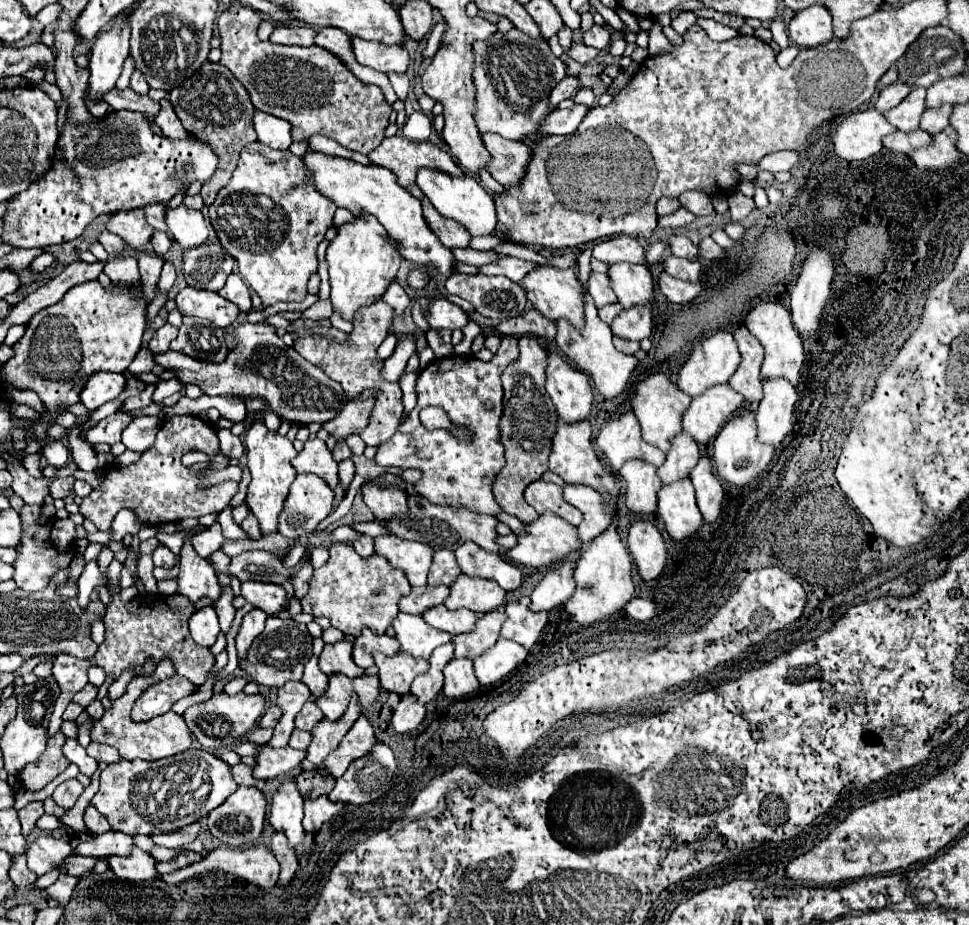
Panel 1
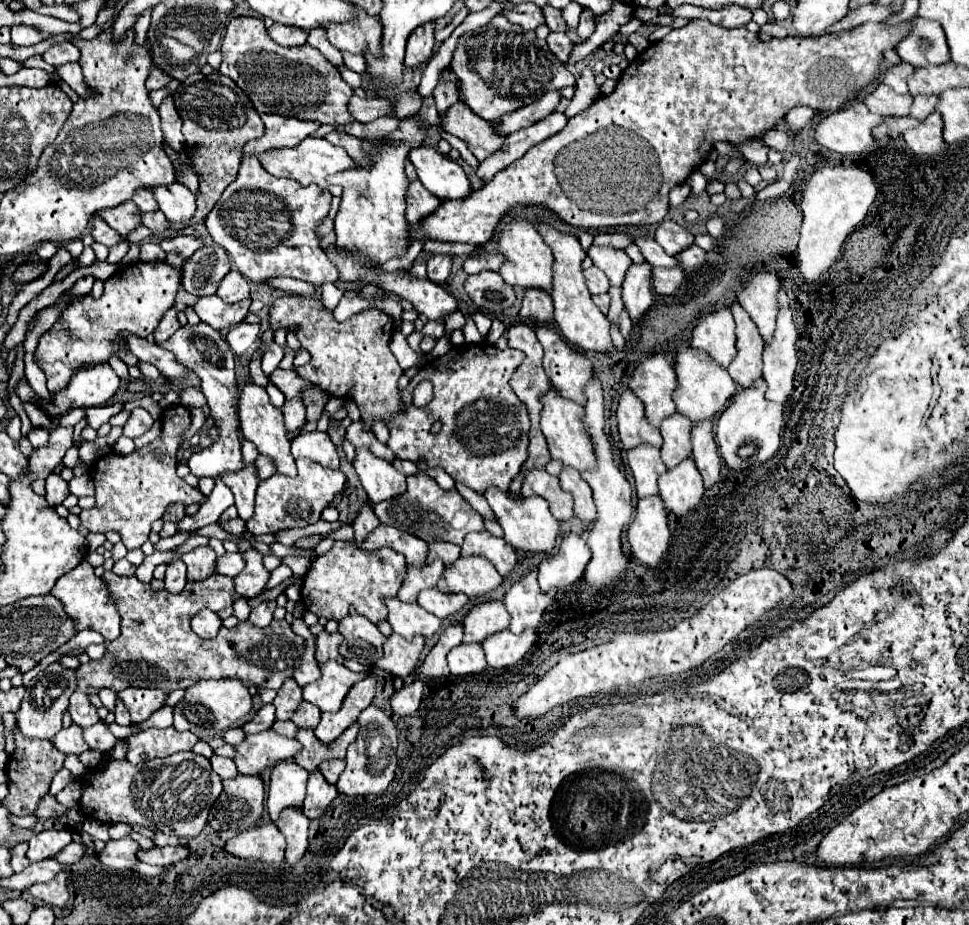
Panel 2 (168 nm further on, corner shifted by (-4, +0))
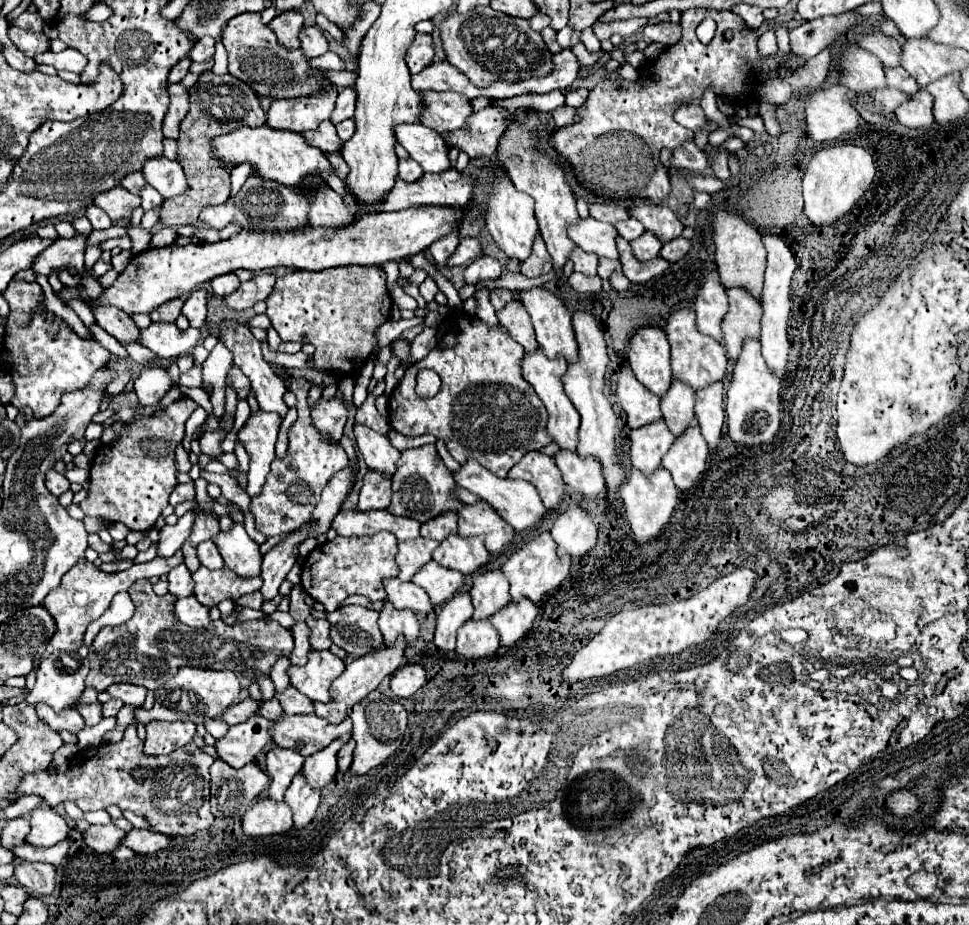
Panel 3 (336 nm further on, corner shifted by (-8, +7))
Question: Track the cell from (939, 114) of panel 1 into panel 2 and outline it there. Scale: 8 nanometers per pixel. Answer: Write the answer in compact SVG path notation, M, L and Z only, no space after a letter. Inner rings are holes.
M913 97L913 99L915 99L915 105L911 109L911 117L919 121L925 121L939 103L939 97Z

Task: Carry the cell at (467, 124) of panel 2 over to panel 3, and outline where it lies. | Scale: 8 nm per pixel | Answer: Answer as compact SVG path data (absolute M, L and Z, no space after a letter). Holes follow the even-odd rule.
M433 90L421 92L421 104L423 104L423 112L419 114L419 122L437 130L437 132L457 130L459 126L463 126L467 116L473 112L469 100L463 94L457 94L457 92L433 92Z

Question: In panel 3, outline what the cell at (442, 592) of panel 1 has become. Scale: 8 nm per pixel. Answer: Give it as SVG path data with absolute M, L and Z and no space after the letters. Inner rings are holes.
M415 538L415 540L403 540L399 542L399 554L397 554L397 564L399 564L399 578L403 582L409 582L413 574L431 560L431 552L439 546L437 540L431 538Z

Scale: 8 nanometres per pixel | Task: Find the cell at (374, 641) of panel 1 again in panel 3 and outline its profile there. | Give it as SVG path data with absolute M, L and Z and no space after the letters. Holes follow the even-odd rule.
M343 606L335 612L325 612L331 624L331 640L351 656L363 656L383 646L383 636L377 626L379 612L363 606Z

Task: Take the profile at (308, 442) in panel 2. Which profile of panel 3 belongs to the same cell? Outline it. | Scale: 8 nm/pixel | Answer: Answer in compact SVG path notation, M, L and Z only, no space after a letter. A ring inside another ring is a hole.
M321 396L319 402L311 408L311 418L317 430L323 430L323 434L331 434L331 438L339 442L343 436L343 426L347 422L347 404L337 396L331 400L325 400Z

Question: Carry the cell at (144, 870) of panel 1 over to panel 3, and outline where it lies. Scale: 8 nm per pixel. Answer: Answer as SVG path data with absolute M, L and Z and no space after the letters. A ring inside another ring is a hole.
M91 824L83 832L83 842L95 852L111 852L119 846L119 838L123 838L123 830L115 828L113 824Z

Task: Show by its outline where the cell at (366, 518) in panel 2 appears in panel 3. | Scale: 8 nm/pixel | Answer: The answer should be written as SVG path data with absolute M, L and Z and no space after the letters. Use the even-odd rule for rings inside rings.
M369 470L359 494L359 510L381 510L391 504L391 478L383 472Z

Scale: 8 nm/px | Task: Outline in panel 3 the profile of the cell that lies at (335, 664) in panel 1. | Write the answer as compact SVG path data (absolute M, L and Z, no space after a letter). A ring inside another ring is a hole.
M309 616L305 622L307 622L309 630L311 630L311 634L309 634L311 648L313 650L329 650L329 646L331 646L331 638L329 638L329 628L331 626L329 626L329 622L325 618L317 620L313 616Z

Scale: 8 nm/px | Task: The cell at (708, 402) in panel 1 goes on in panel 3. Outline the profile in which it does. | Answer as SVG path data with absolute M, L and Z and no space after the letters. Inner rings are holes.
M689 308L675 310L667 320L665 334L671 344L671 370L673 370L675 378L679 378L681 382L687 382L693 390L699 390L703 386L709 386L715 380L725 378L727 354L717 340L713 340L697 330L693 310L689 310Z

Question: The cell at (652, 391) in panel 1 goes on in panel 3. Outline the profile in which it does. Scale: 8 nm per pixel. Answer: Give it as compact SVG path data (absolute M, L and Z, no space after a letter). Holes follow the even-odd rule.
M643 326L629 340L627 352L629 364L637 380L661 396L671 384L671 362L669 362L669 342L659 326Z

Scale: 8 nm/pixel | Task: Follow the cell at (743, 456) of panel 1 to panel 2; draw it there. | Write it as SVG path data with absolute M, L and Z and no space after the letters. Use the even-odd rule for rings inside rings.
M759 379L755 383L755 387L739 391L717 421L715 439L719 443L721 457L725 459L729 469L741 471L753 463L765 463L777 453L777 449L781 445L783 407L767 401L765 391L767 391L767 385L763 379Z

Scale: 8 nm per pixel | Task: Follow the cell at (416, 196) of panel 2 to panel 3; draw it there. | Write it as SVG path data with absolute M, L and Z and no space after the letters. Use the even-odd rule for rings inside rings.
M413 158L399 160L399 168L397 170L399 170L399 178L403 178L405 182L413 182L413 180L419 180L423 176L421 166Z

